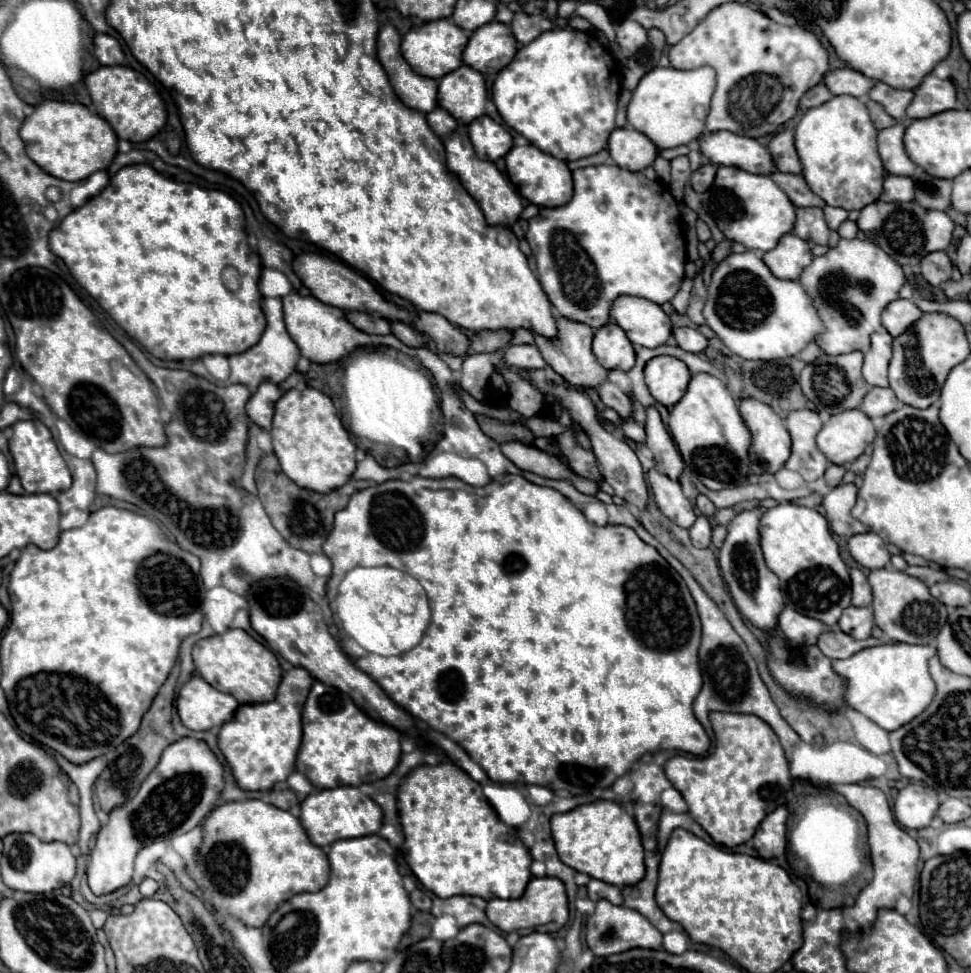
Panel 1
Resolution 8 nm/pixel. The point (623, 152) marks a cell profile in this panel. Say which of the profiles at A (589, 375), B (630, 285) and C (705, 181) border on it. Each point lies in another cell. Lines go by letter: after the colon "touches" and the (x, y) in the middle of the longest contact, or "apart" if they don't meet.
A: apart
B: touches (625, 168)
C: apart

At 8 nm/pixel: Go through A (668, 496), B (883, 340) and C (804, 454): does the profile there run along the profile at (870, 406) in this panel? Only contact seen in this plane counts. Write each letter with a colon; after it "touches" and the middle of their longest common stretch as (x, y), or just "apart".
A: apart
B: touches (879, 386)
C: apart

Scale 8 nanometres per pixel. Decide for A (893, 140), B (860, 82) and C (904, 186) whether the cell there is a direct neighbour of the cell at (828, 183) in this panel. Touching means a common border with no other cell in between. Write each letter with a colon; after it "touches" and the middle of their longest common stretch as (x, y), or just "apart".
A: touches (879, 154)
B: touches (850, 95)
C: touches (882, 186)

